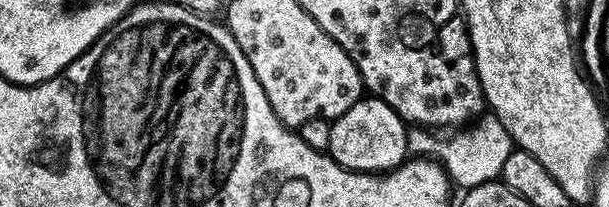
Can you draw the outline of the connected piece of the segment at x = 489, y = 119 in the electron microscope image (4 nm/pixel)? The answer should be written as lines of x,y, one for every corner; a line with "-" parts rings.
485,114
476,122
454,131
446,140
436,140
436,135
430,134
420,126
408,129
409,152
414,157
421,158
426,154
435,154
436,159
445,167
445,173
449,175
450,181
464,190
474,188
483,182
491,182
498,179
503,170
503,162
515,151
513,140
507,134
503,122
499,122
496,116

